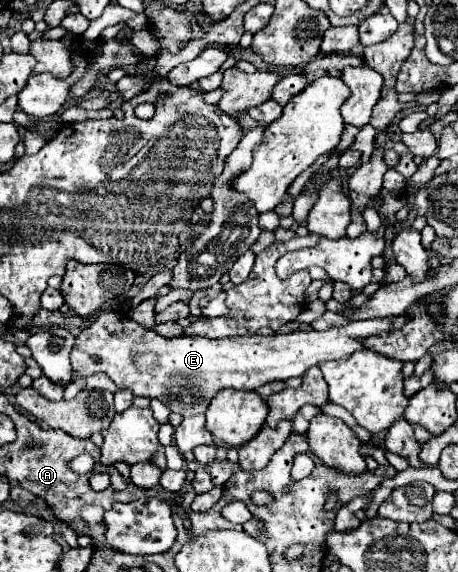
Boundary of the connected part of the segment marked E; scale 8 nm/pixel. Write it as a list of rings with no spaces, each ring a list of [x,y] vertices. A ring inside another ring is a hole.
[[[100,312],[90,328],[76,336],[72,348],[72,370],[80,376],[90,376],[96,372],[108,374],[118,388],[132,390],[134,396],[158,398],[168,406],[170,412],[182,416],[206,414],[210,400],[224,388],[234,390],[256,390],[262,384],[286,380],[292,376],[302,376],[310,366],[324,360],[342,360],[362,350],[362,340],[370,334],[392,332],[404,326],[402,316],[396,318],[372,318],[360,322],[348,322],[340,328],[330,328],[324,332],[290,332],[274,336],[238,336],[238,338],[202,338],[202,336],[176,336],[164,338],[154,330],[146,330],[142,324],[134,322],[126,314]],[[140,354],[154,354],[154,364],[150,370],[138,366]]]

